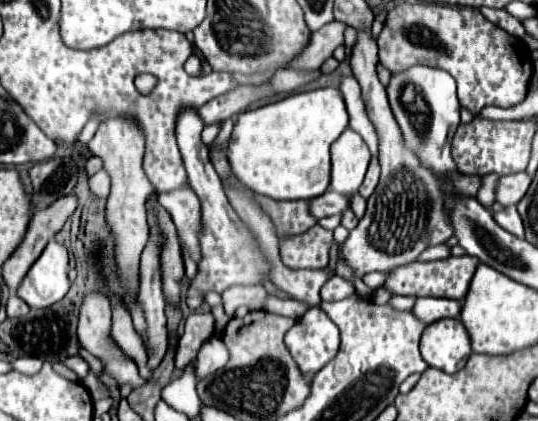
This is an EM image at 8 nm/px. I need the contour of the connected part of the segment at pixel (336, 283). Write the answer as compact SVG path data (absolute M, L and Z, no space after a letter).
M333 275L321 289L321 299L323 301L337 301L337 299L345 299L345 295L351 295L355 291L353 281L347 281L339 275Z

